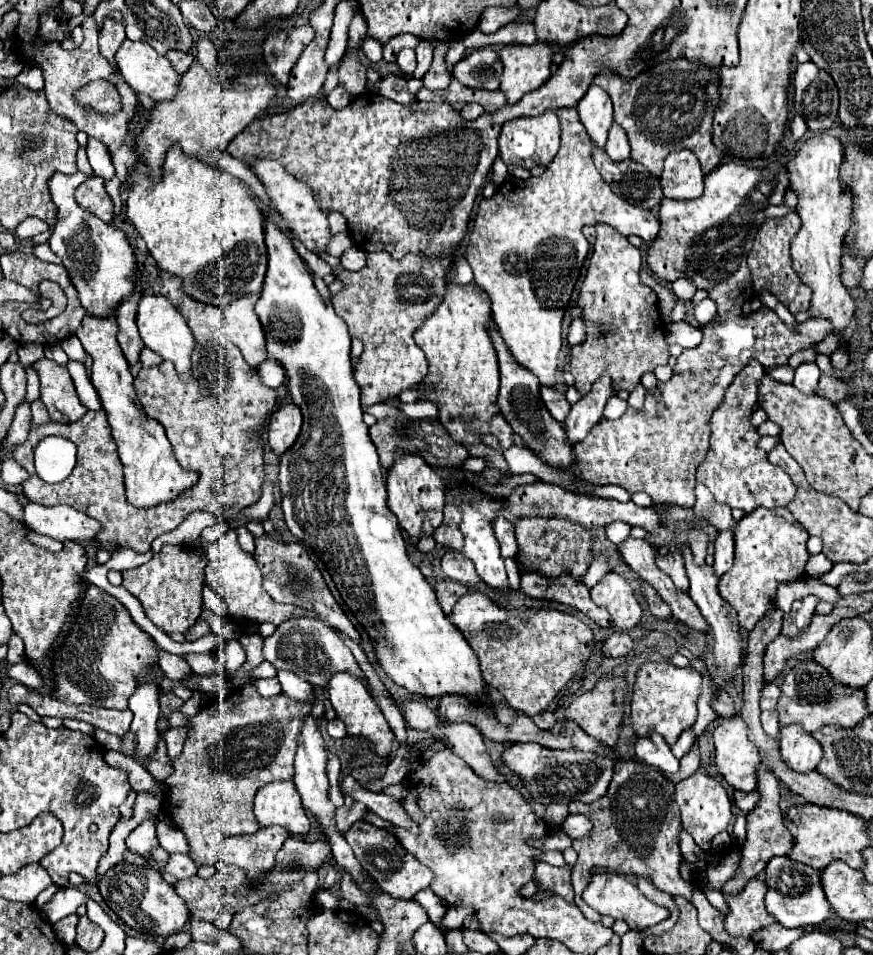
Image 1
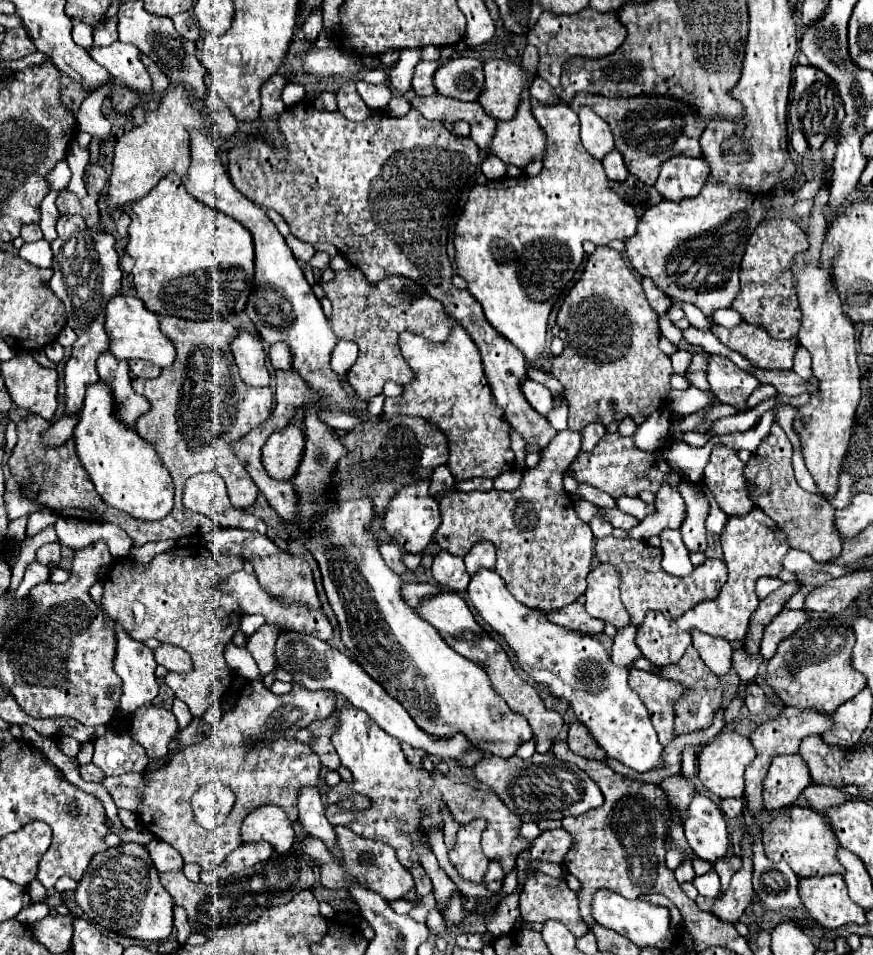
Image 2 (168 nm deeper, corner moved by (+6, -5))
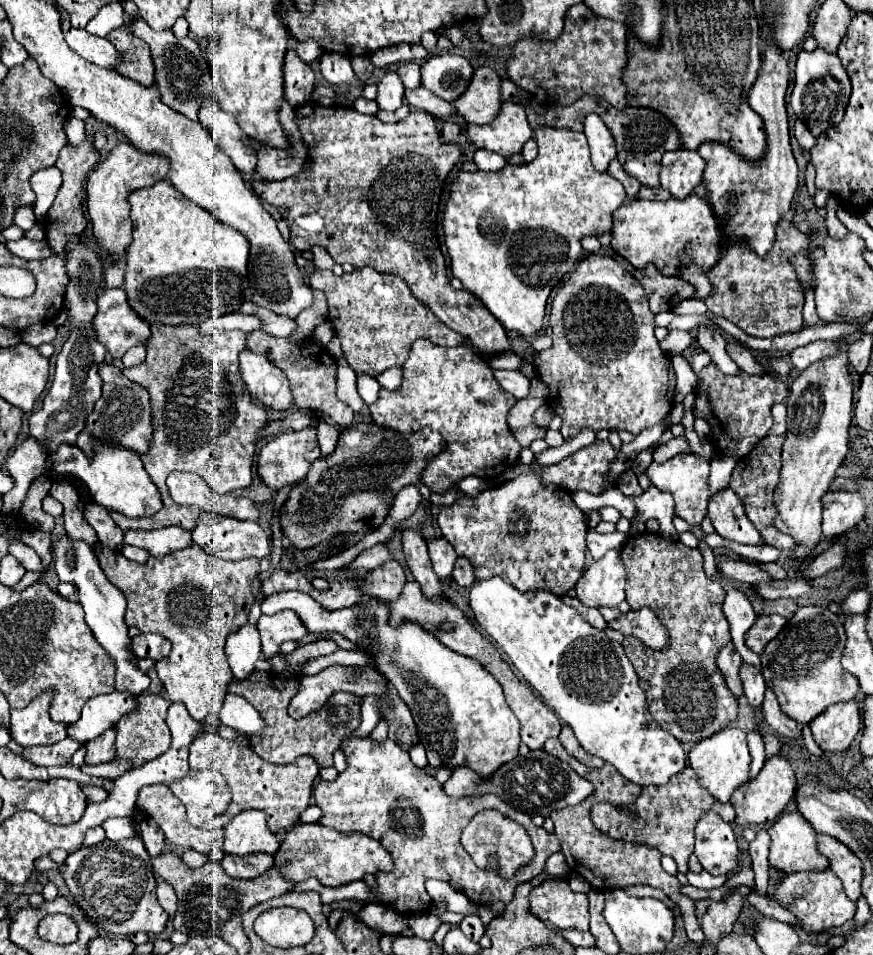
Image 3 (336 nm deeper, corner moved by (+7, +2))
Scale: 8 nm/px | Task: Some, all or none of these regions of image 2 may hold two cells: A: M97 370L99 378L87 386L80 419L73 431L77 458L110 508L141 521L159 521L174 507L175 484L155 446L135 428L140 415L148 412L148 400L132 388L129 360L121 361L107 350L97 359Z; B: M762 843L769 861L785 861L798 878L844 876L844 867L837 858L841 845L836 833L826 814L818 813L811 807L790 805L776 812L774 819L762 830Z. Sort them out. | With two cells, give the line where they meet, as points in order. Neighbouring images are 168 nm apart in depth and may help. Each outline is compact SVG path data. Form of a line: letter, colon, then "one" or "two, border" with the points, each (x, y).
A: two, border (99, 378), (111, 389), (116, 415), (123, 422), (134, 427)
B: one

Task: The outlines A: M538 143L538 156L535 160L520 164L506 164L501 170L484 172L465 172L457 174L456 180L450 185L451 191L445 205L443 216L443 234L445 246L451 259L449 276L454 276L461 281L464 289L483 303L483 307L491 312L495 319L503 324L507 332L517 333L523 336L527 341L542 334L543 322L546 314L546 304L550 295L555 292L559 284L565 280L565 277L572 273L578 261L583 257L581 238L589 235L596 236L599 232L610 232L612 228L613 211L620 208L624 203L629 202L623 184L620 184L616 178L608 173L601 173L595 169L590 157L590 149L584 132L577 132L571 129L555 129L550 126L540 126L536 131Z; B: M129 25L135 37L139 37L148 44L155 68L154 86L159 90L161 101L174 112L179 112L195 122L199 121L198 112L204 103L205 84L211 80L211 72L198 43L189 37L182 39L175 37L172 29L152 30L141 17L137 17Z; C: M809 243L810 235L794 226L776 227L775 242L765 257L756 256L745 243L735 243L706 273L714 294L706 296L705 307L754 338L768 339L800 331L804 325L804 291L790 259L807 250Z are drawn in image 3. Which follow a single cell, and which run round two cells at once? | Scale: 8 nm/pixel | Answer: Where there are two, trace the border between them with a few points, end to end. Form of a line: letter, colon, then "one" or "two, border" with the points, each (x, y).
A: one
B: one
C: one

